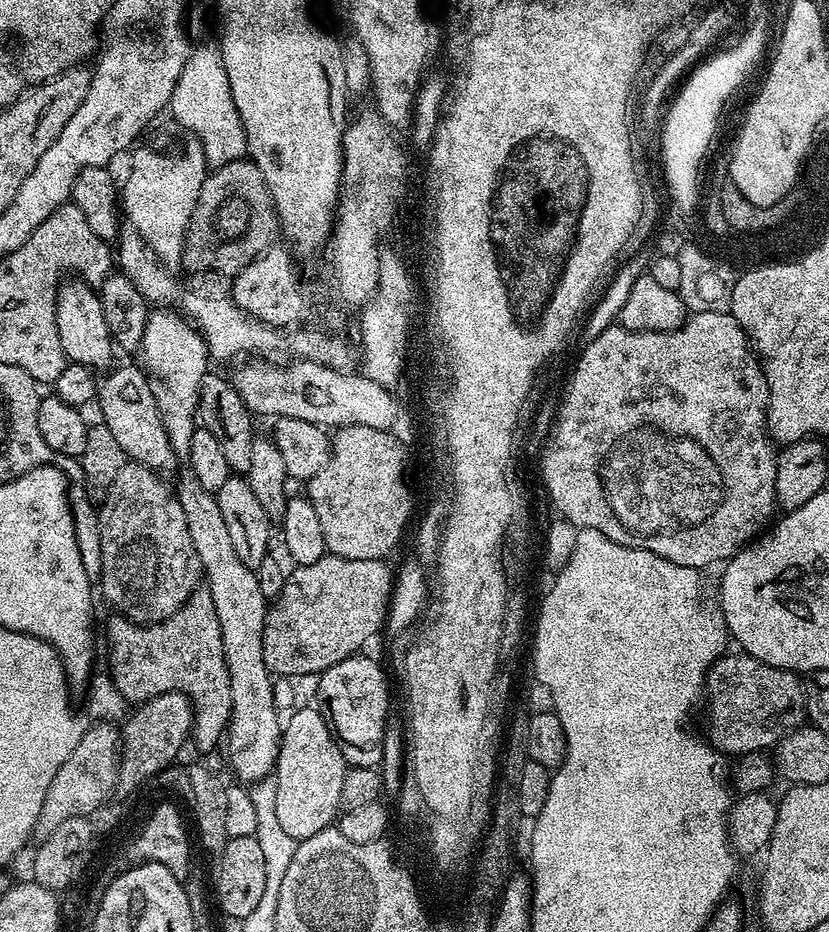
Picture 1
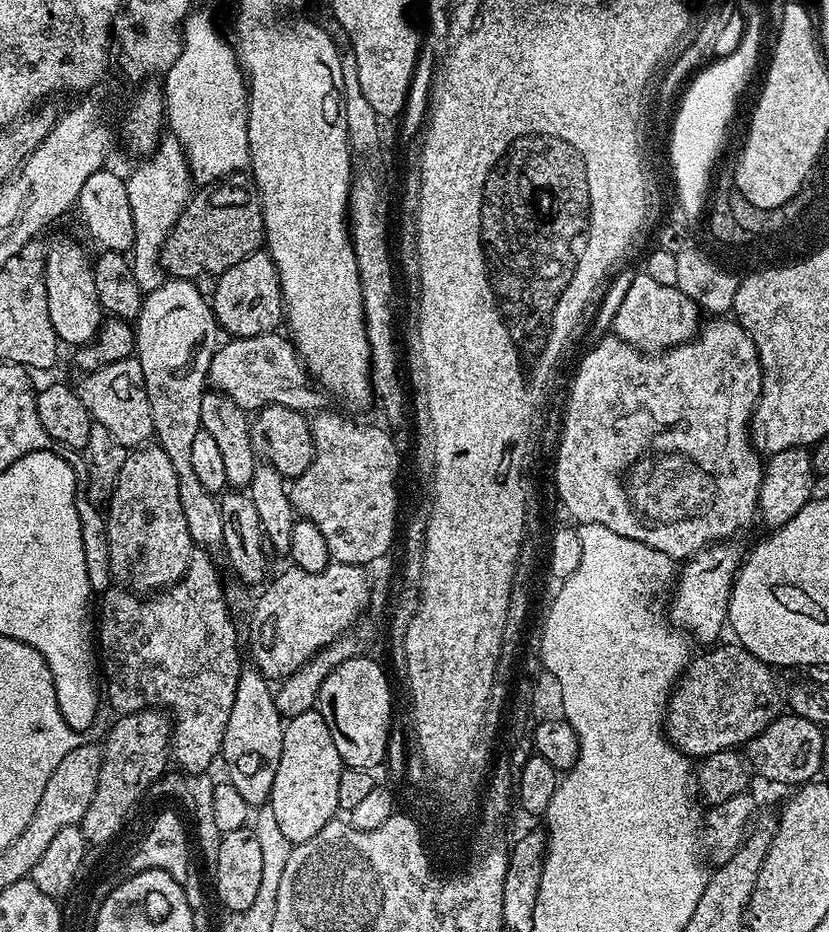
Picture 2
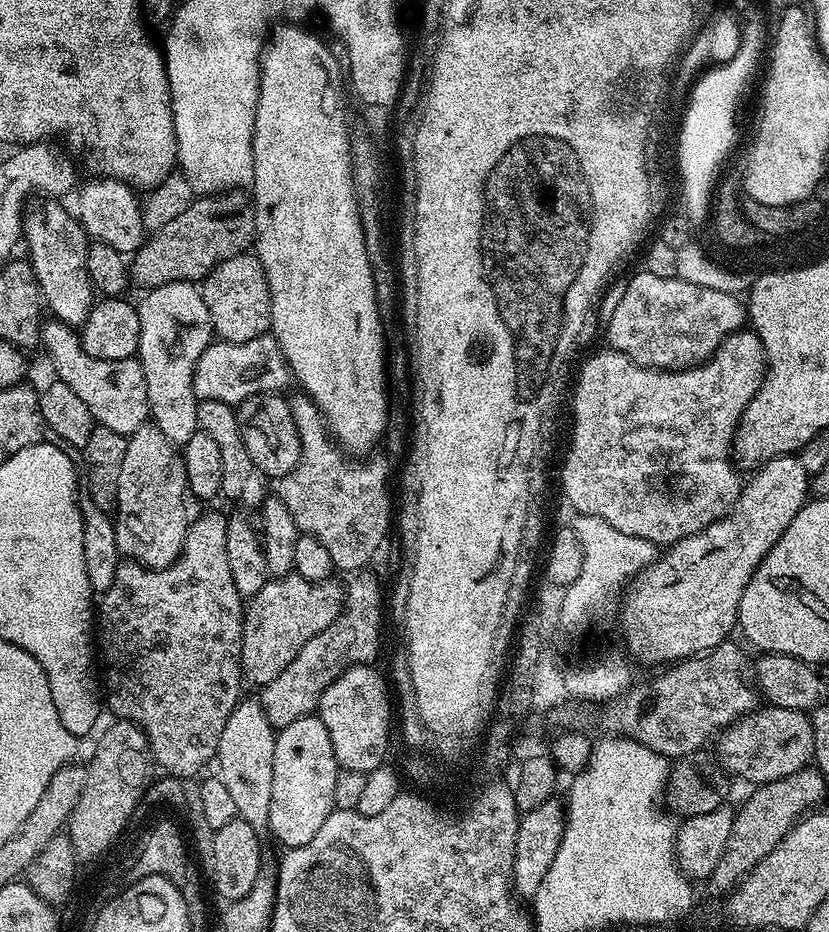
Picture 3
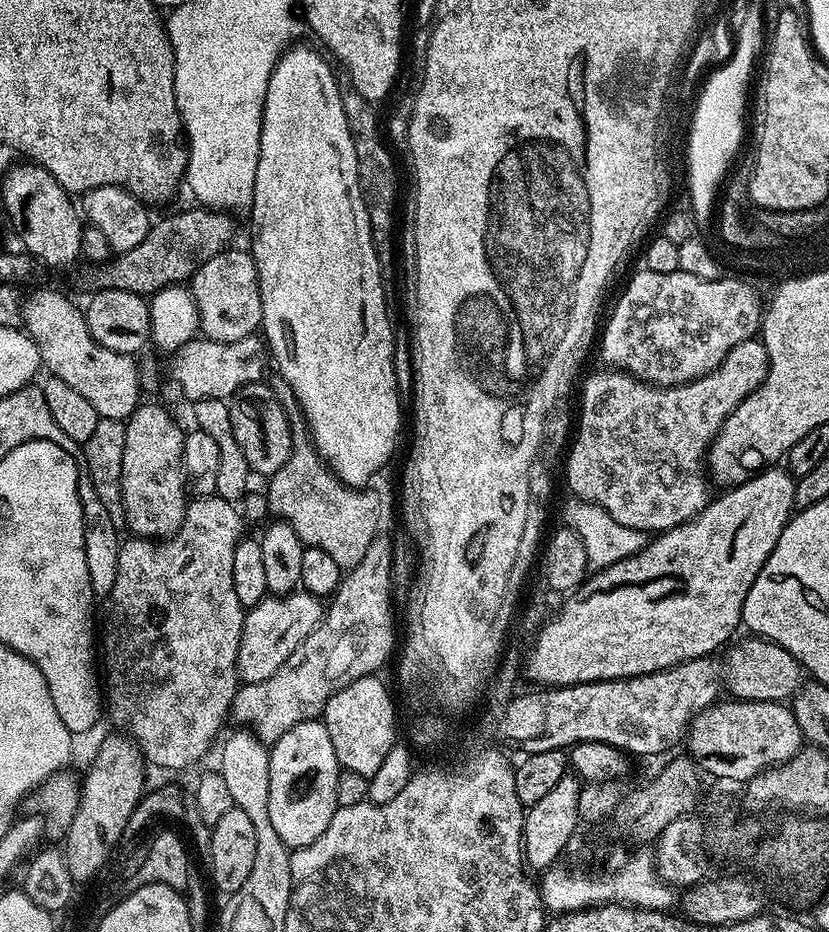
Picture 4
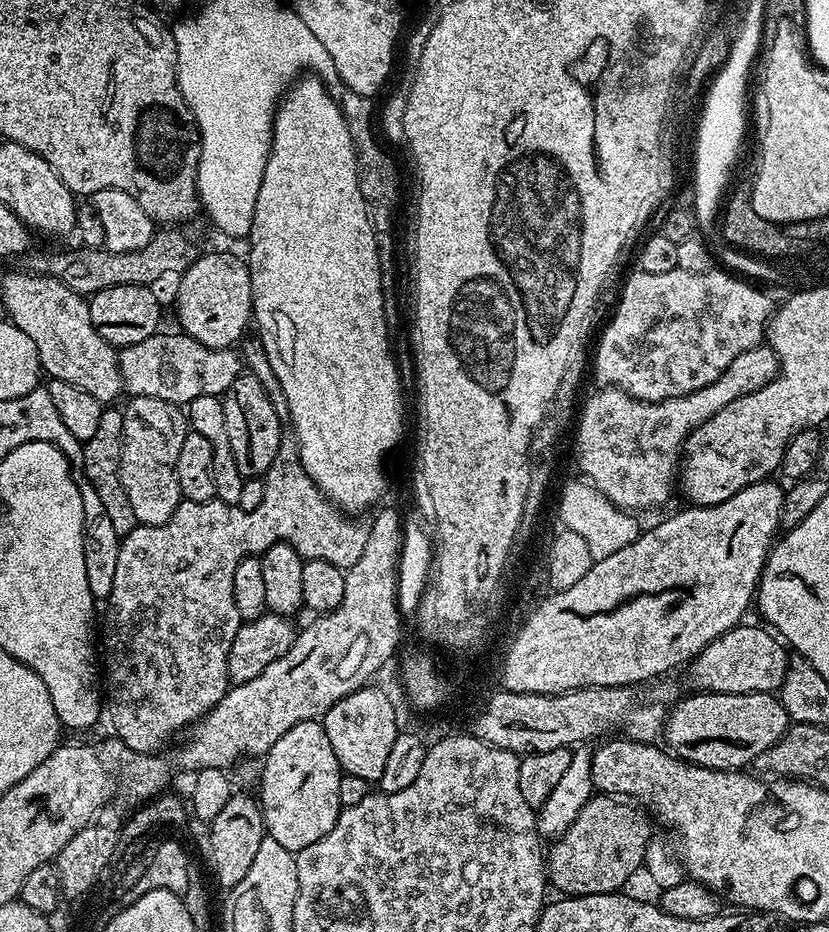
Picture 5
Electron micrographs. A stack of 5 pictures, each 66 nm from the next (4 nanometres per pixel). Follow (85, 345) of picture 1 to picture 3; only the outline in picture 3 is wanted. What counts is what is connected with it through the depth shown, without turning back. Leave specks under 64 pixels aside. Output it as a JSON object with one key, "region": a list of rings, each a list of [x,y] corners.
{"region":[[[52,198],[43,202],[45,204],[37,208],[29,207],[25,211],[22,240],[25,245],[28,243],[27,255],[47,311],[49,308],[55,319],[79,329],[86,322],[94,303],[92,279],[86,270],[86,250],[90,237],[80,225],[79,219],[69,209],[68,213],[60,202]]]}

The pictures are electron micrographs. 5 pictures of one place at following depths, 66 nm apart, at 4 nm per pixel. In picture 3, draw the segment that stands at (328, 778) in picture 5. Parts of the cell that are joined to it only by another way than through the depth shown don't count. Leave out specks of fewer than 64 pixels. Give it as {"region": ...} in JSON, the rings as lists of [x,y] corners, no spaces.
{"region":[[[313,714],[298,718],[298,722],[290,722],[290,726],[279,729],[274,746],[274,786],[270,794],[270,818],[268,832],[276,835],[276,840],[284,844],[285,849],[306,846],[314,834],[318,834],[322,822],[334,811],[334,778],[338,765],[334,758],[334,746],[330,742],[330,734],[326,734],[326,726],[319,715]]]}

